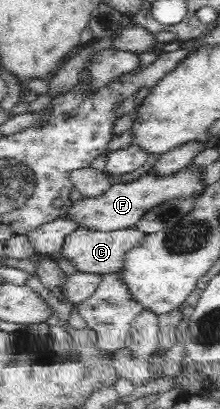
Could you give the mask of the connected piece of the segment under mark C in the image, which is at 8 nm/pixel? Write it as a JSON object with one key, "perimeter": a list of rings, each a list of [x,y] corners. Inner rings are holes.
{"perimeter":[[[77,228],[71,235],[65,237],[63,249],[59,257],[70,260],[79,272],[89,274],[105,274],[121,272],[125,268],[125,257],[131,249],[141,245],[146,233],[139,228],[113,230],[100,232],[91,228]]]}

